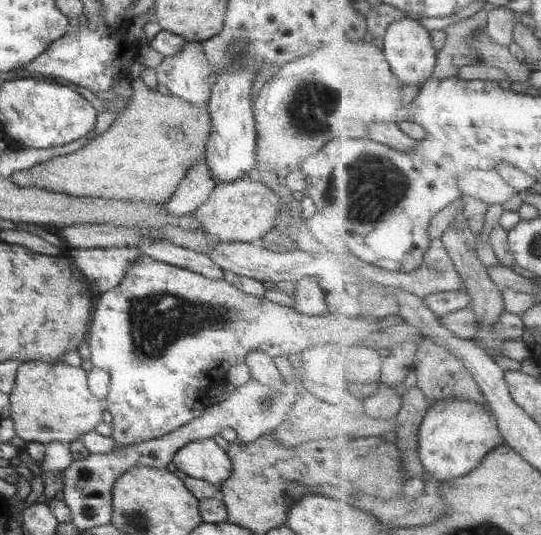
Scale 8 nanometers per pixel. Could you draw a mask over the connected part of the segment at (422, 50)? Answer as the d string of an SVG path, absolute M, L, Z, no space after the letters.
M408 16L392 23L388 29L387 36L381 42L394 72L402 79L404 84L426 84L436 73L440 51L434 45L432 31L422 21Z

